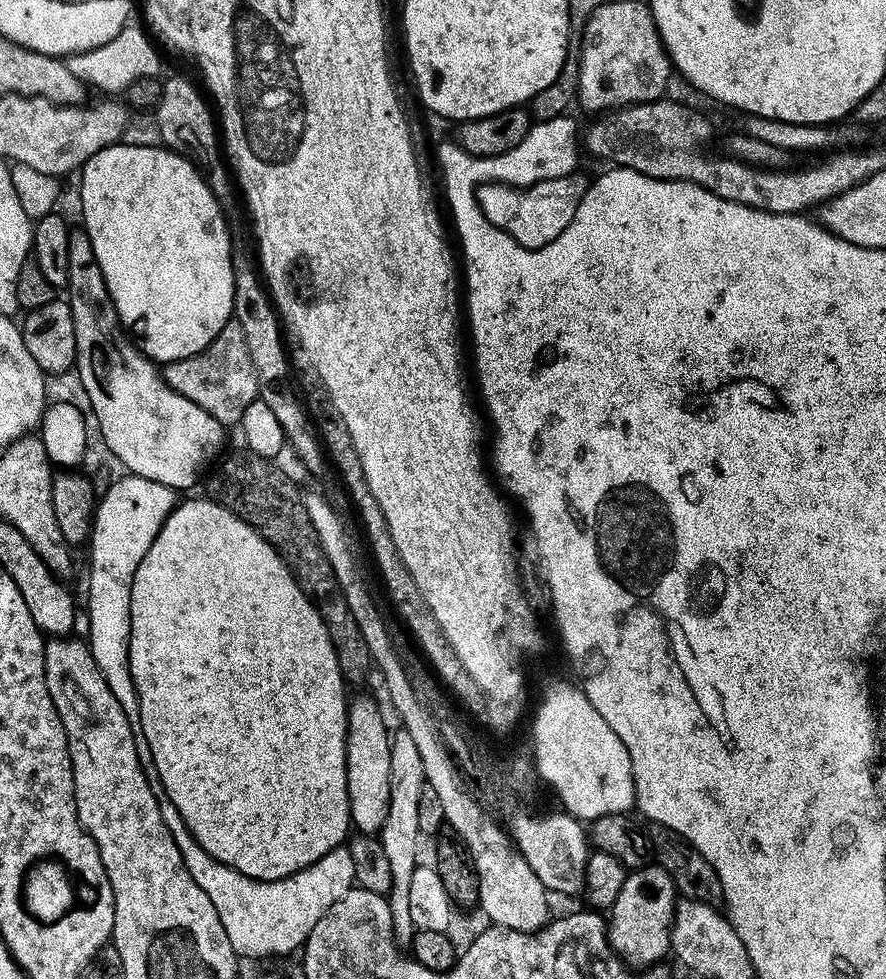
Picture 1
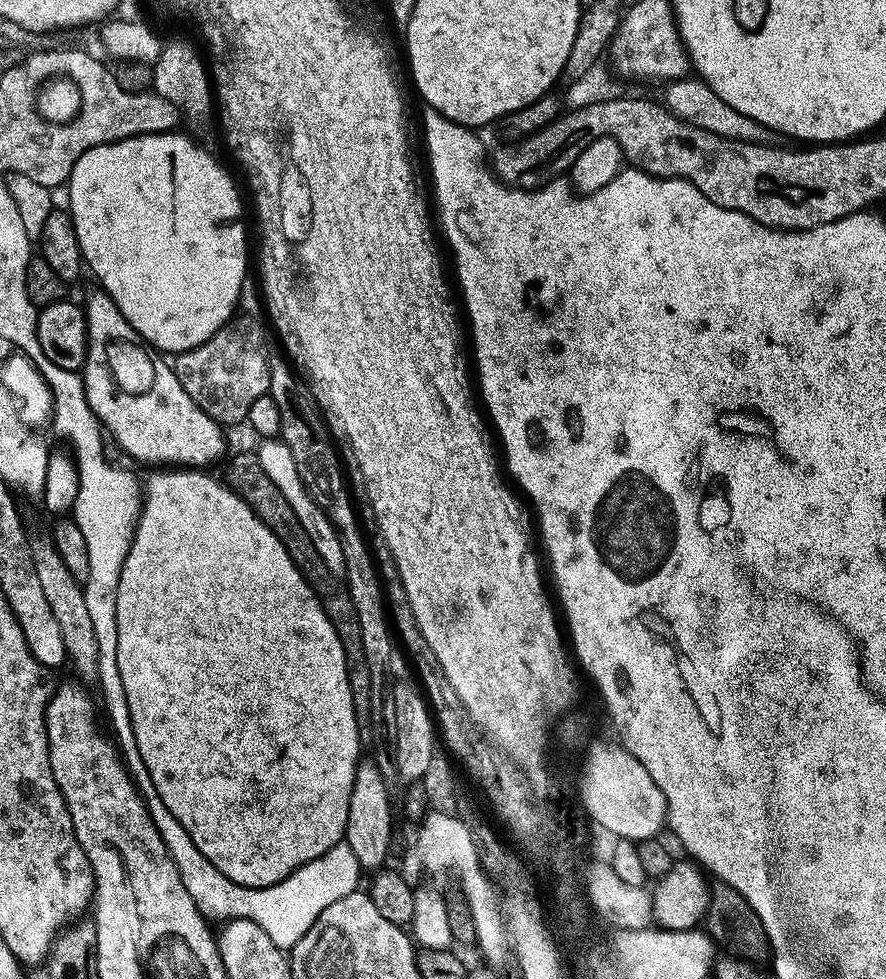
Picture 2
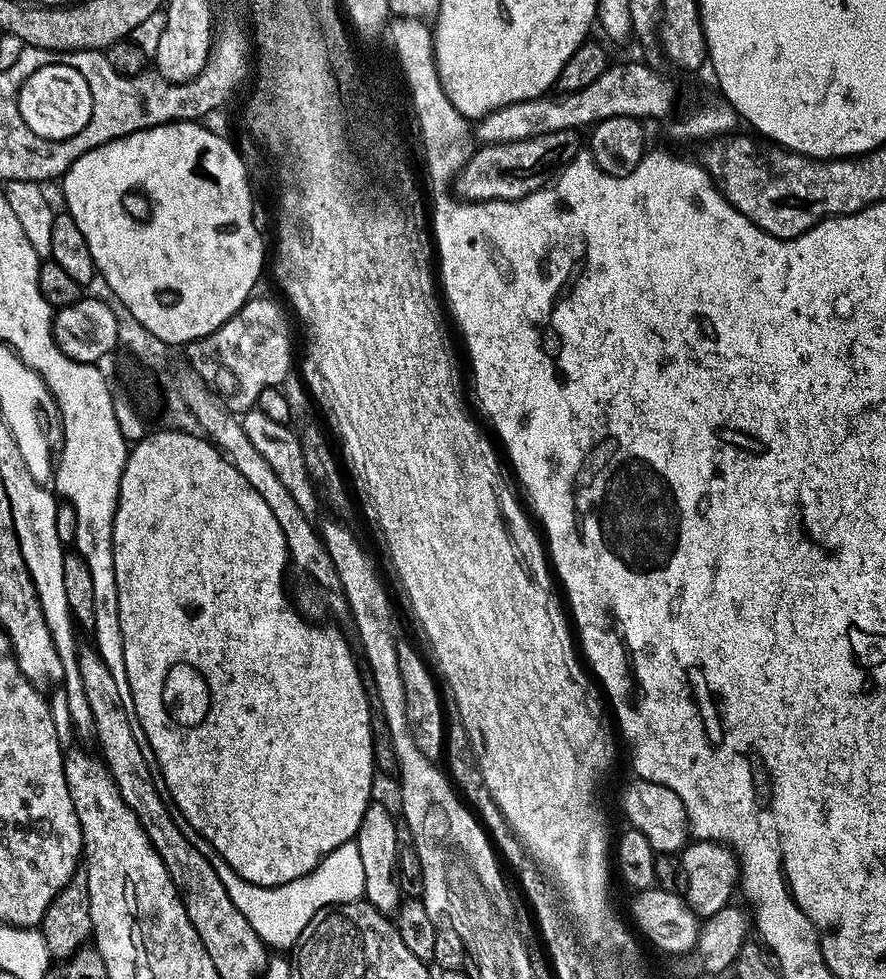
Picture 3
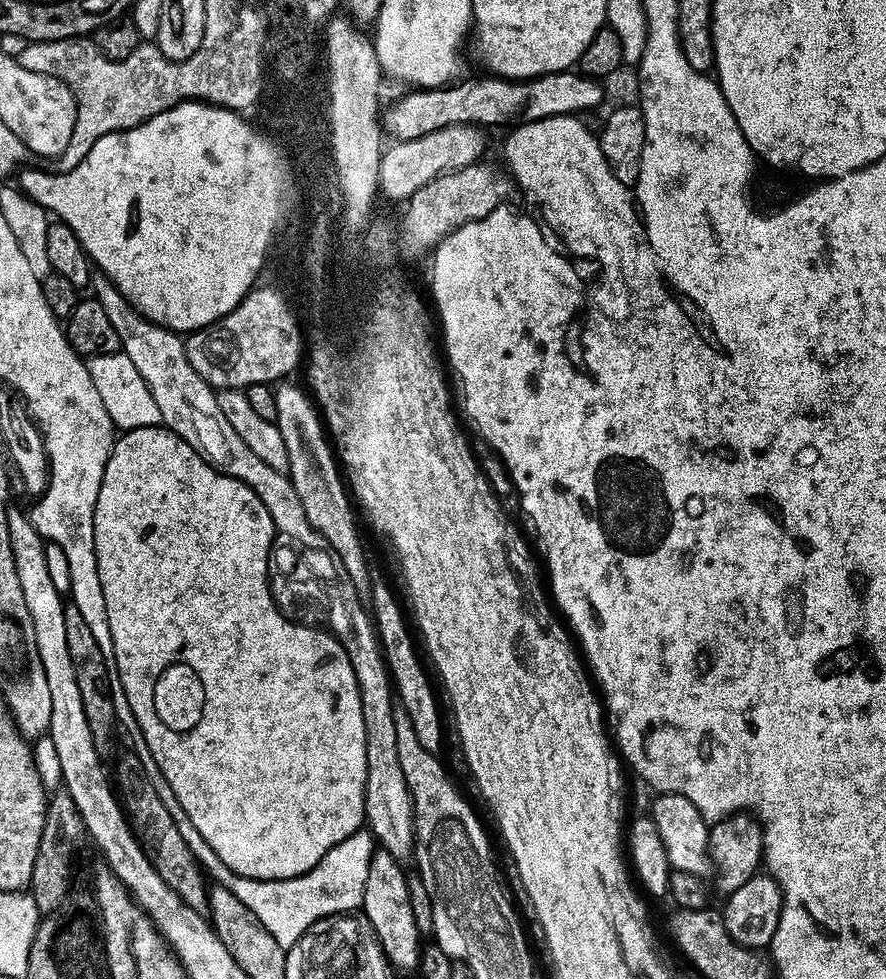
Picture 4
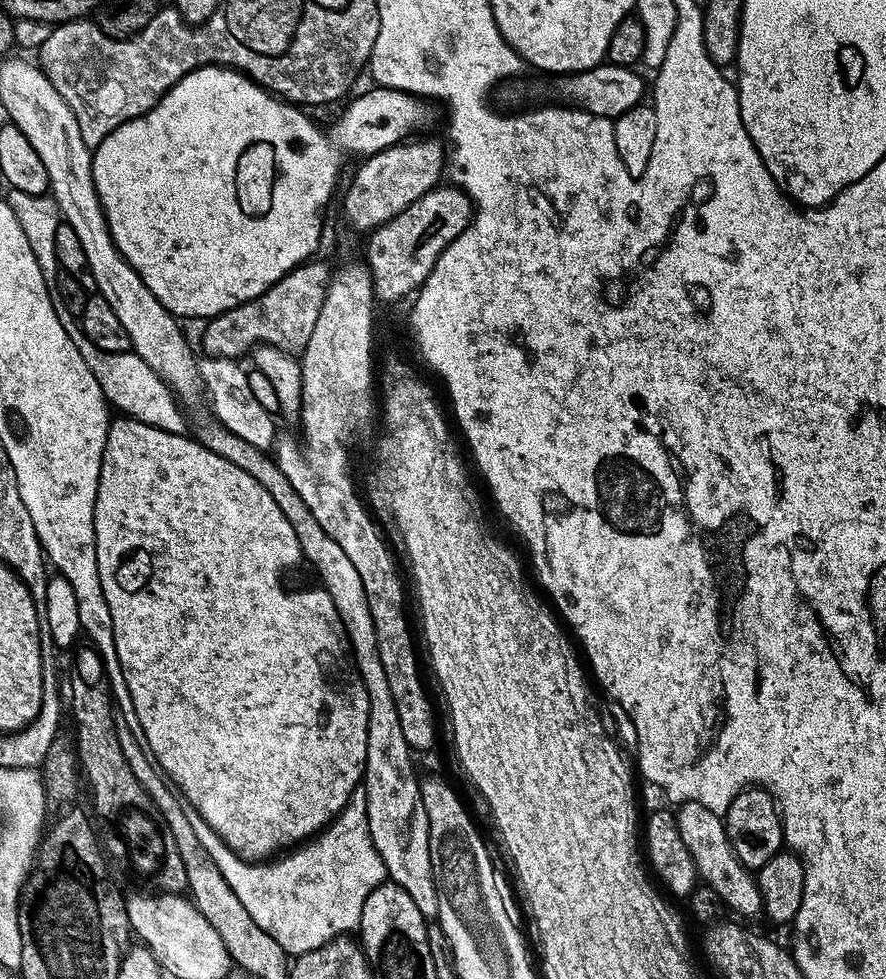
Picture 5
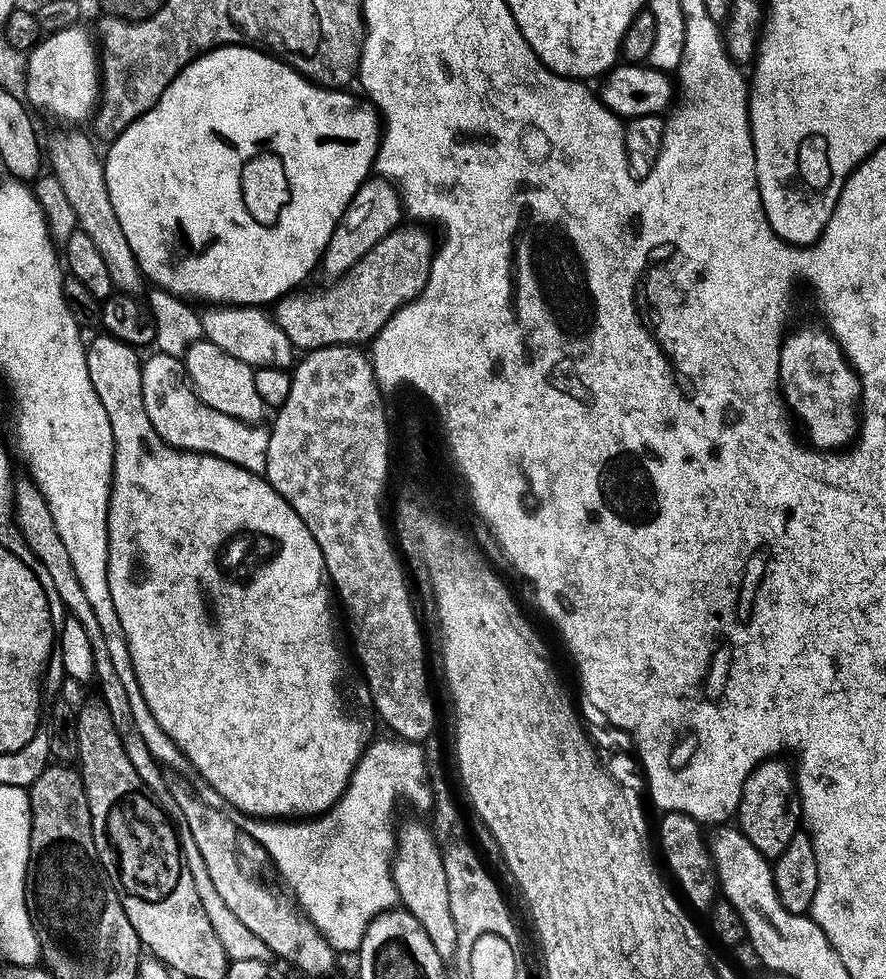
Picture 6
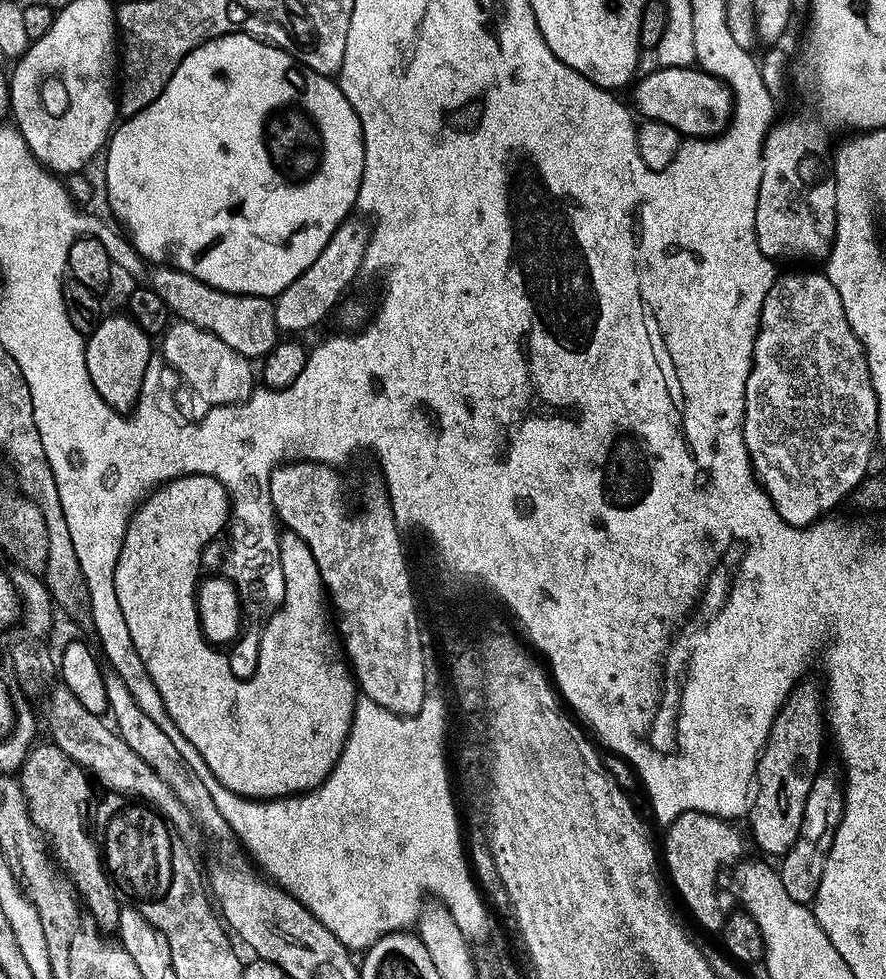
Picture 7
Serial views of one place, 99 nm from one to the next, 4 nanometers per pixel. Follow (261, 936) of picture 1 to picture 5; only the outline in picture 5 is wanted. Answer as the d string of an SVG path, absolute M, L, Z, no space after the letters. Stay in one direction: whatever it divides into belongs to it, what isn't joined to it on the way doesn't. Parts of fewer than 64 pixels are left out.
M357 790L339 816L315 838L279 858L248 862L242 868L231 867L224 877L230 890L238 894L238 902L246 906L250 918L289 957L318 950L331 940L355 933L366 898L386 880L384 863L370 838L363 791Z

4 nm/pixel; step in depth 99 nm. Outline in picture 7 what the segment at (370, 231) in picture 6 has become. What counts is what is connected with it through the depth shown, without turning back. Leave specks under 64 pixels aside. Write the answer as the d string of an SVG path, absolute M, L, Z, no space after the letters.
M349 218L340 224L338 230L334 230L330 242L326 242L326 250L322 250L322 254L318 254L318 258L314 258L314 266L310 266L301 276L294 278L294 282L290 282L290 286L275 297L274 318L276 319L277 329L281 333L304 332L307 328L322 323L331 314L332 307L339 302L340 295L355 282L356 275L361 275L368 238L363 231L360 233L360 228L354 220Z

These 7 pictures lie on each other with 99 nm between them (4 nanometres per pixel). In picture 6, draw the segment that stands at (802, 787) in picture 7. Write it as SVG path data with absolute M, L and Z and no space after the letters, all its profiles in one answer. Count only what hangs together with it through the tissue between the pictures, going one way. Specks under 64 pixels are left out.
M783 759L764 760L746 778L742 786L740 804L734 817L742 834L750 842L754 842L754 850L758 850L770 862L774 862L790 846L790 838L802 824L802 805L800 793L796 786L793 769L783 764Z

